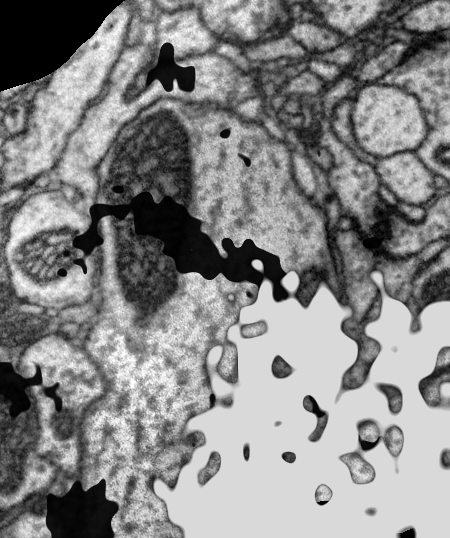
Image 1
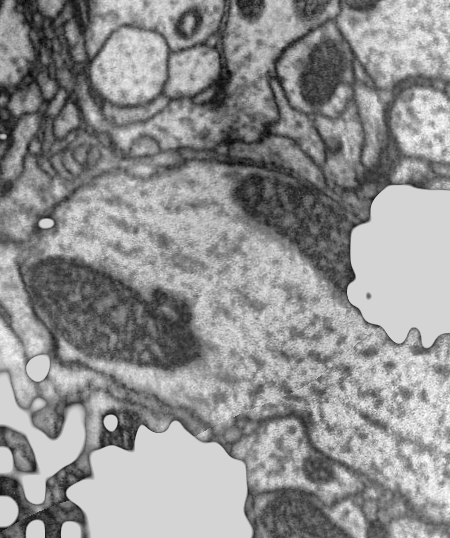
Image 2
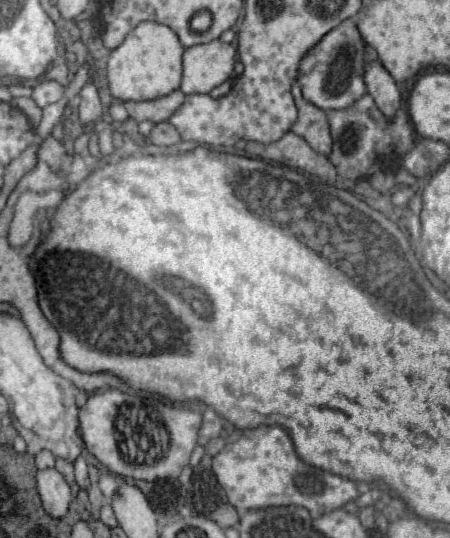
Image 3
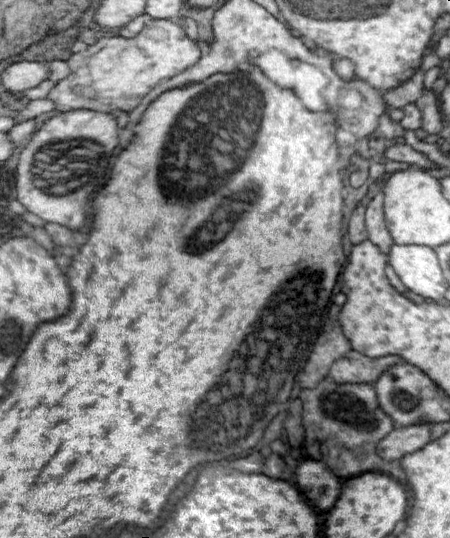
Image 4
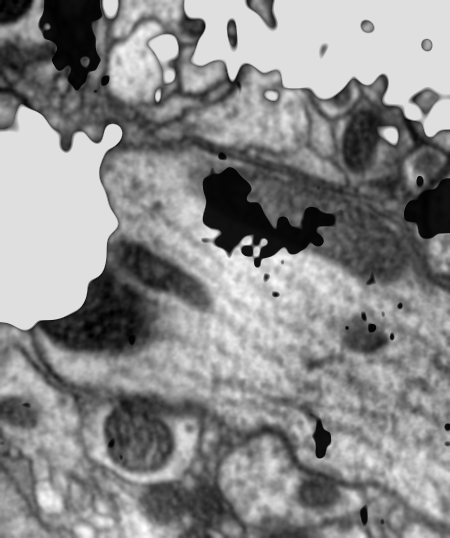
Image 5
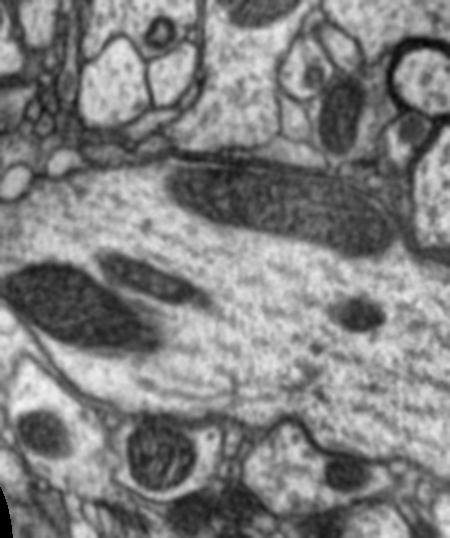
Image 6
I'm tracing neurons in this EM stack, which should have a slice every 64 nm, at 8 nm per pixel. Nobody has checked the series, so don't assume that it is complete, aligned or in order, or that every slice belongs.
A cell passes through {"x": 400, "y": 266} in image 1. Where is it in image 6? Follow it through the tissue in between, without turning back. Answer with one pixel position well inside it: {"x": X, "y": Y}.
{"x": 295, "y": 125}

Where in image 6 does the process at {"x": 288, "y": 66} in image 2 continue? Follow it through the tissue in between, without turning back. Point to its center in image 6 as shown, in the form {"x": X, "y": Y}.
{"x": 307, "y": 71}

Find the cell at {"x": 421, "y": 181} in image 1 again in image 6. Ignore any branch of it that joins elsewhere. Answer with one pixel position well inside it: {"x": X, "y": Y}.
{"x": 169, "y": 77}

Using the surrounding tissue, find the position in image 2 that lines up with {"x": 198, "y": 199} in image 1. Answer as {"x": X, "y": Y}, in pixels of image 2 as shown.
{"x": 128, "y": 273}

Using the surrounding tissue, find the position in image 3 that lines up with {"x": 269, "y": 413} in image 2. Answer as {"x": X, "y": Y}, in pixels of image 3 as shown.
{"x": 256, "y": 420}

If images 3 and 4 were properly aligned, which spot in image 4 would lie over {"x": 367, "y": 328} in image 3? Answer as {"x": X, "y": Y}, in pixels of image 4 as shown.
{"x": 155, "y": 408}

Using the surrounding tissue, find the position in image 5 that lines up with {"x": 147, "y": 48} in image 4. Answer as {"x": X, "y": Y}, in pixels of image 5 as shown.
{"x": 8, "y": 392}

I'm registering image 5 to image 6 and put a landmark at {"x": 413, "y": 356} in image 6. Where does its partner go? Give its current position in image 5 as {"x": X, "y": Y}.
{"x": 409, "y": 384}

